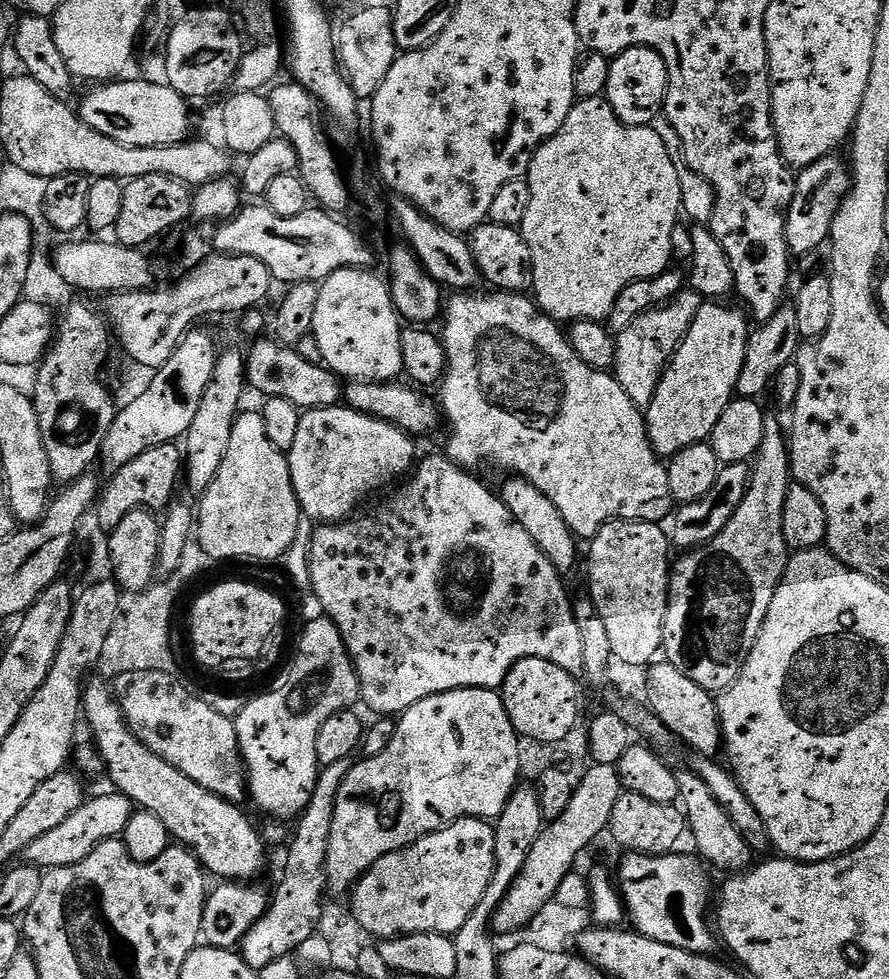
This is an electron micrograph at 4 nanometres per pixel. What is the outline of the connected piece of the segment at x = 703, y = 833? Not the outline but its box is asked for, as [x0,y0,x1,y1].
[676,770,754,874]

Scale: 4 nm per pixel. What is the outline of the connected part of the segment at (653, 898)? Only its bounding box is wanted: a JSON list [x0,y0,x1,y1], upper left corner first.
[618,852,718,954]

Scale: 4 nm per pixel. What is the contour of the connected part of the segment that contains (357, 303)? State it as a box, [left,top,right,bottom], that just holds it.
[311,268,404,384]

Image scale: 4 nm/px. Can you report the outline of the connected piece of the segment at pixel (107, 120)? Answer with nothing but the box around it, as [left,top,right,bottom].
[78,78,192,146]

